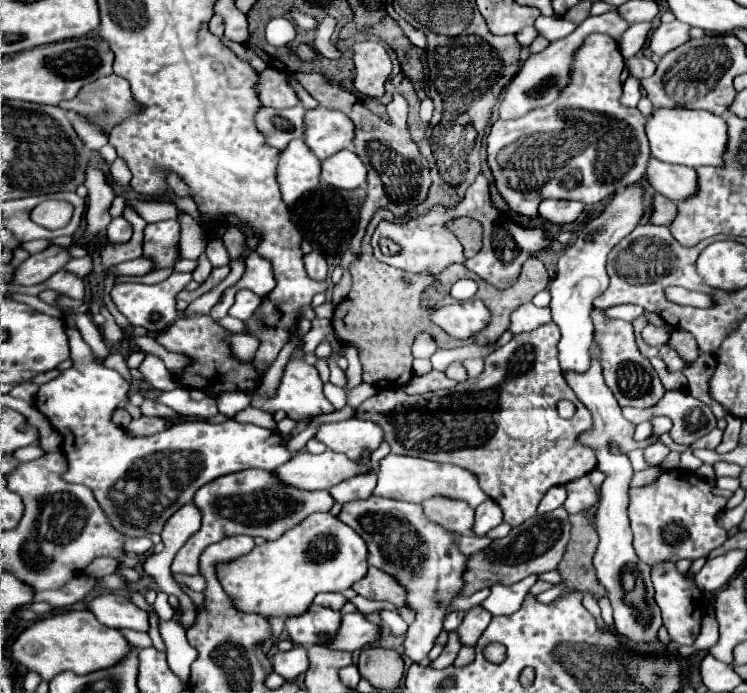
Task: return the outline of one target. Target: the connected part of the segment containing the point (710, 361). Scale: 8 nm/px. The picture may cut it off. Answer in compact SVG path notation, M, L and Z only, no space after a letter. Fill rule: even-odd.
M701 352L701 356L683 370L683 374L689 380L689 394L693 398L701 400L703 404L707 404L713 410L715 418L721 420L727 416L725 408L721 404L717 404L715 400L711 400L711 396L707 394L709 392L709 378L713 376L713 372L715 372L715 358L707 352Z

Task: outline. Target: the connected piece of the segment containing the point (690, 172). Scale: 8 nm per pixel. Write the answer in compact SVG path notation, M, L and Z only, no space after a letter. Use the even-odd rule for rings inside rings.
M649 158L647 182L673 202L683 202L697 192L697 172L693 168L667 164L655 158Z

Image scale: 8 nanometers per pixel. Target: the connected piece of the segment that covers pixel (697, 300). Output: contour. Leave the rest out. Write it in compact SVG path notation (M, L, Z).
M670 286L665 290L666 298L680 305L705 305L711 302L708 294L688 291L677 286Z

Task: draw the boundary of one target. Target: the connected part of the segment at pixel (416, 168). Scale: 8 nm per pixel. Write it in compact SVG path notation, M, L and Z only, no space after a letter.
M301 72L299 74L299 84L319 102L319 106L329 108L329 110L341 110L345 112L353 122L355 122L355 152L359 154L359 158L363 160L365 168L367 168L367 200L361 208L361 218L359 218L359 228L347 248L347 252L341 258L341 268L343 268L343 278L341 282L333 288L333 304L341 302L349 290L351 290L351 272L349 266L351 262L357 260L357 256L361 254L361 240L365 236L365 228L371 222L373 214L377 208L389 208L395 216L405 216L411 212L411 208L415 208L417 204L421 204L427 194L429 194L429 186L431 186L431 176L429 176L429 162L427 158L419 152L419 144L415 144L409 136L407 125L408 119L408 103L400 93L393 94L391 104L387 106L387 112L391 116L391 122L385 122L383 118L379 118L377 114L373 114L371 110L361 110L361 102L355 94L329 84L327 78L319 72Z

